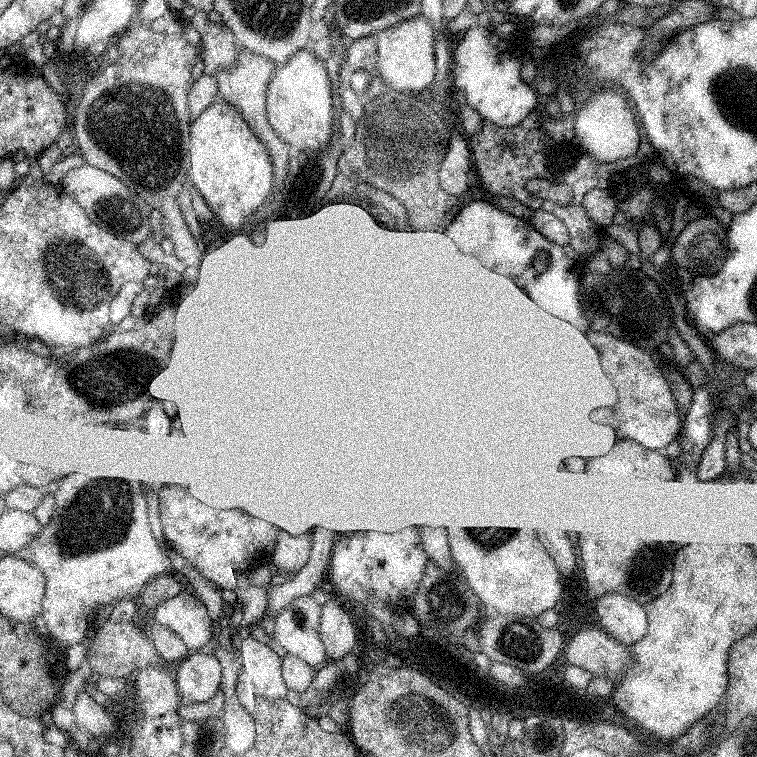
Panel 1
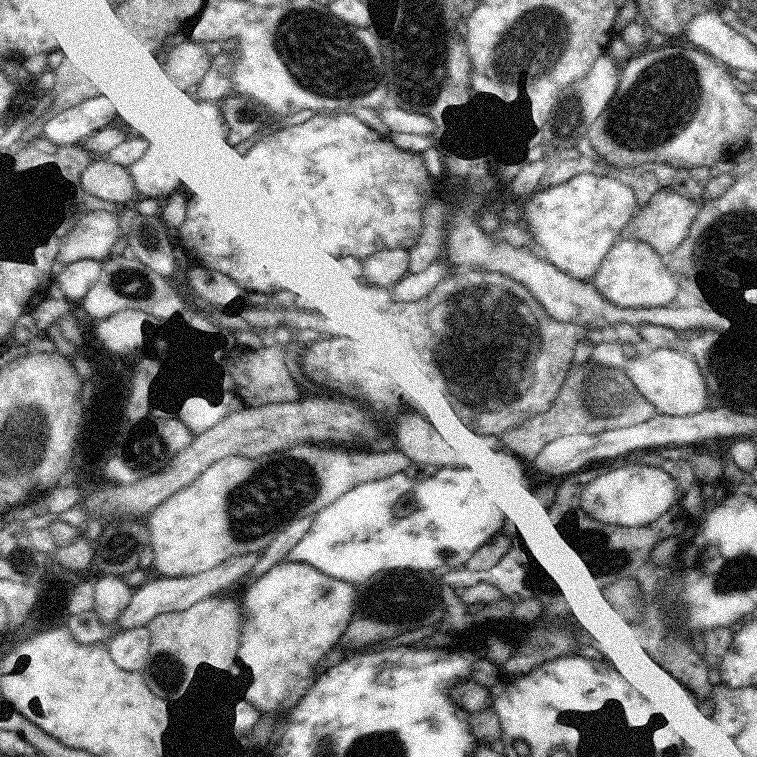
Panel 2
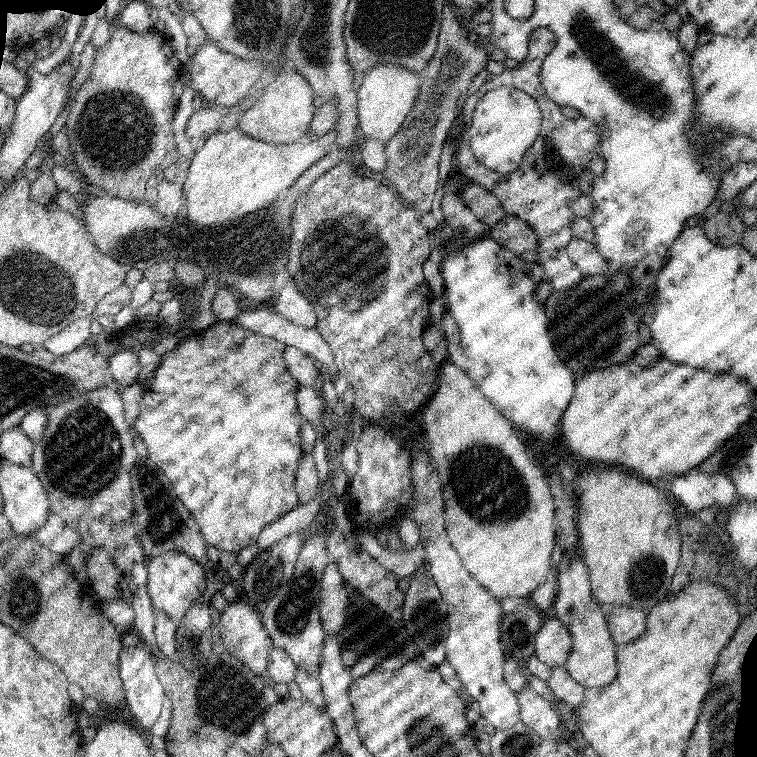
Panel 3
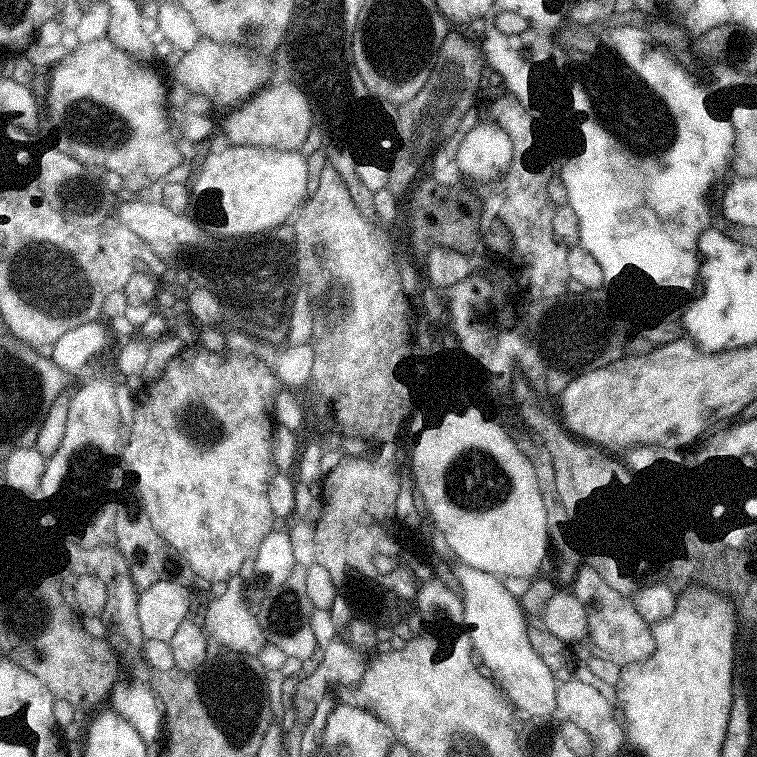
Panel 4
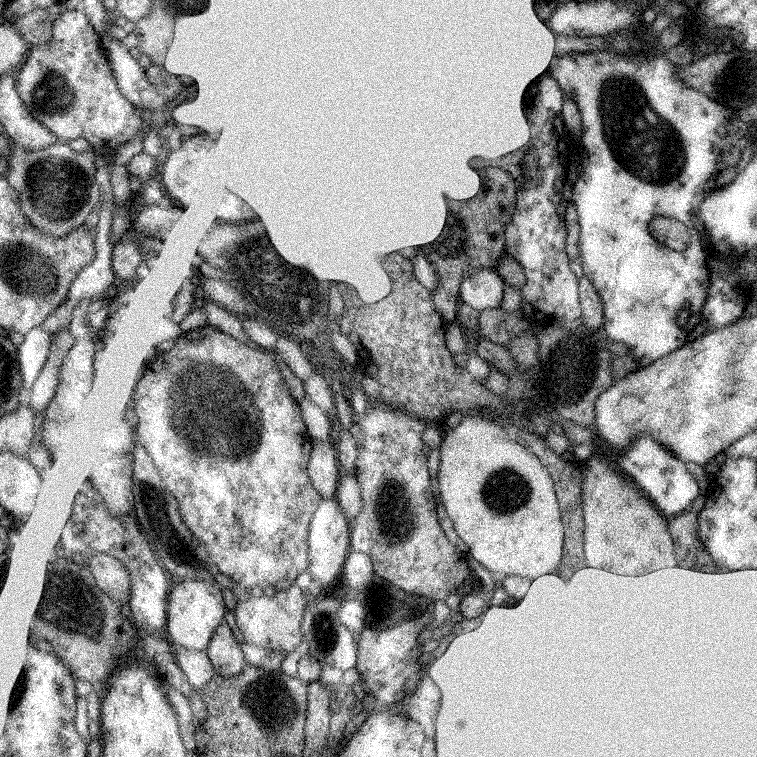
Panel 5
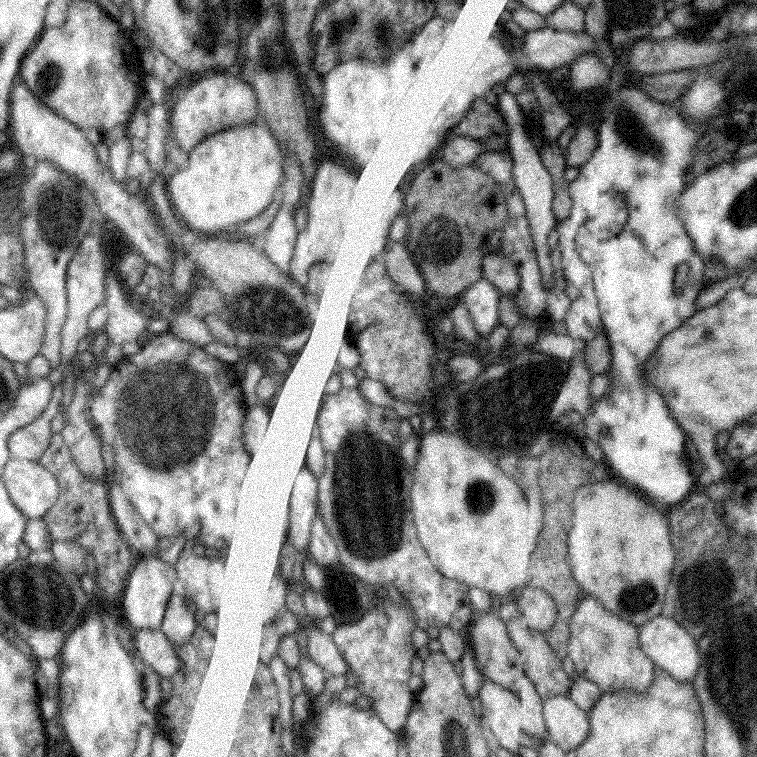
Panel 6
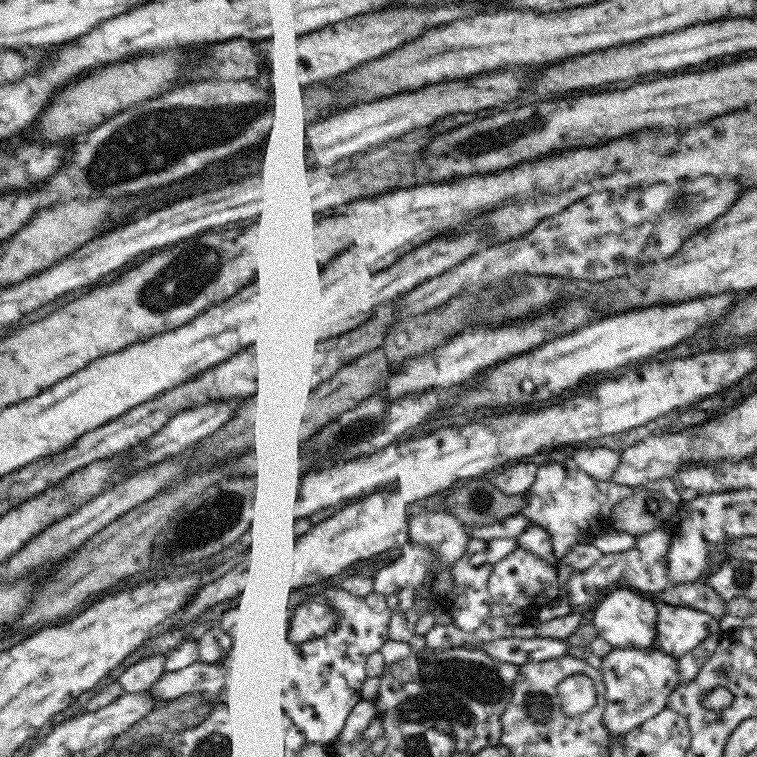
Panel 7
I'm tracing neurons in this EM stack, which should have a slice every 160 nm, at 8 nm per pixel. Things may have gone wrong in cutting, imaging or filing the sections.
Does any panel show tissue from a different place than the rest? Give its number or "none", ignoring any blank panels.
7

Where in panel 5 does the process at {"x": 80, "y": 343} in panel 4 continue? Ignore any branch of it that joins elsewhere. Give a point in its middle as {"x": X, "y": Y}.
{"x": 32, "y": 354}

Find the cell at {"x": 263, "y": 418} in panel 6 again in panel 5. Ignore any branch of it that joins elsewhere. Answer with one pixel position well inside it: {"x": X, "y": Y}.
{"x": 324, "y": 472}

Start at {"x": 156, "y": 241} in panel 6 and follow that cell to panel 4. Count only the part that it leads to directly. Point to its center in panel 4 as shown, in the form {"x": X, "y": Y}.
{"x": 17, "y": 103}

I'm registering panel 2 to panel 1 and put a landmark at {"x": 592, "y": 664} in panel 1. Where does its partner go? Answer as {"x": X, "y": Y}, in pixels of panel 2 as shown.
{"x": 96, "y": 618}

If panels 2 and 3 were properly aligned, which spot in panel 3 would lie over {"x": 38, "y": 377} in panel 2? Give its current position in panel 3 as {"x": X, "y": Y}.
{"x": 367, "y": 715}

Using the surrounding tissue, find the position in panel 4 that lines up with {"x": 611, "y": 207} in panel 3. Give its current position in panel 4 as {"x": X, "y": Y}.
{"x": 619, "y": 210}

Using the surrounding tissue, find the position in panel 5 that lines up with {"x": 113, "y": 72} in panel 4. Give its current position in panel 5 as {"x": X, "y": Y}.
{"x": 90, "y": 53}

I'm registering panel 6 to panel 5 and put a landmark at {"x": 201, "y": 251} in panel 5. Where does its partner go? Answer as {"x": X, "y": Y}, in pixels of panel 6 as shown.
{"x": 179, "y": 270}

